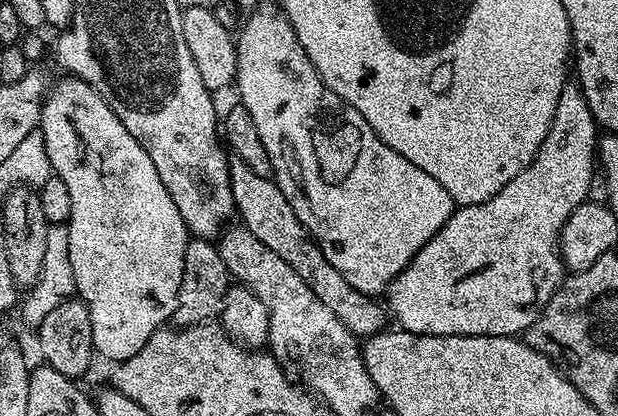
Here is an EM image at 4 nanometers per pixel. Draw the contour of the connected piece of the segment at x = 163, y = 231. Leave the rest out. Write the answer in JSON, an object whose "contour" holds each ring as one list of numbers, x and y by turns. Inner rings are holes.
{"contour":[[63,77,60,83,52,82,50,84,43,101,43,116,39,118,38,130,43,132,45,153,51,162,54,178,65,181,65,185,69,189,69,197,73,197,71,216,65,224,69,229,69,265,73,265,73,277,78,298,82,299,89,309,89,321,93,329,96,352,102,358,104,355,107,359,115,359,114,361,133,357,133,353,137,353,141,349,141,345,145,345,145,341,149,341,149,337,153,337,153,333,174,316,175,302,183,280,185,249,189,238,185,221,181,217,181,213,177,213,177,205,173,205,173,197,169,197,165,185,161,185,161,177,157,177,157,168,153,166,149,153,145,153,145,149,139,144,137,137,133,137,133,133,129,133,129,129,125,129,125,125,121,125,117,113,113,113,113,109,101,97,101,93,97,93,97,89,93,89,85,81,74,77]]}

